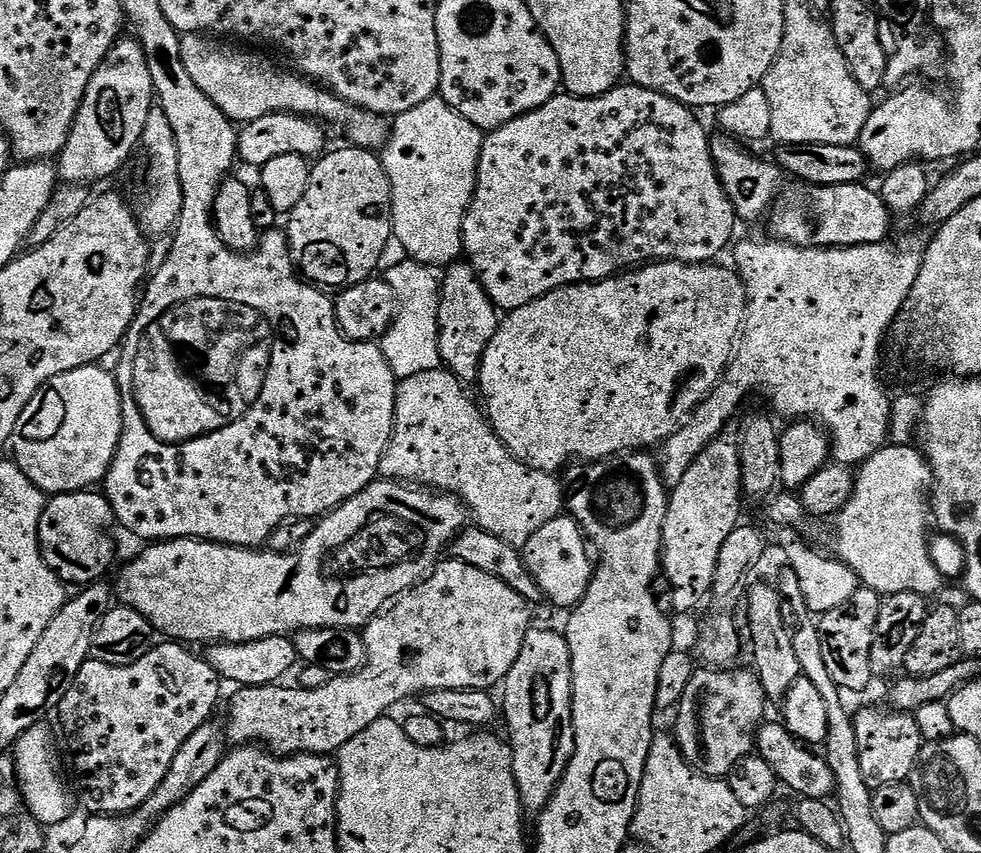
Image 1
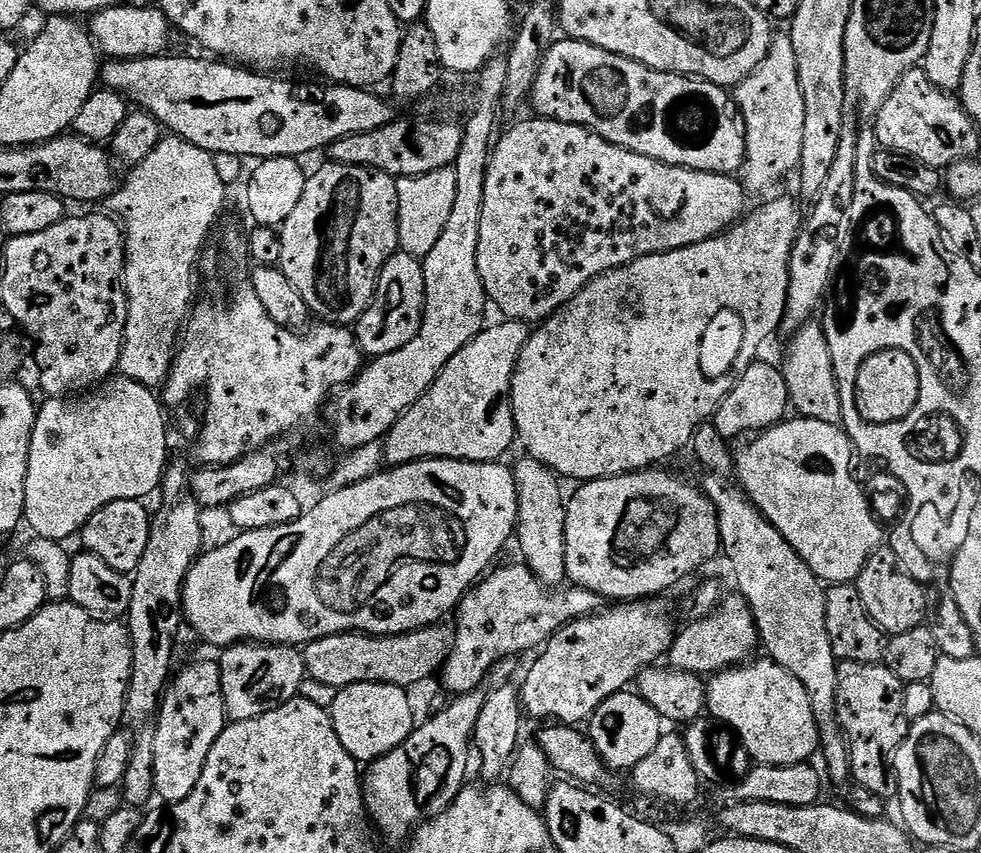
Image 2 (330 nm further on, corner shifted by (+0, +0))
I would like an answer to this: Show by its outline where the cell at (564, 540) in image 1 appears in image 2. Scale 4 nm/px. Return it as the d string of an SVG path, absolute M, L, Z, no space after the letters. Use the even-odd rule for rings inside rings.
M653 466L639 472L627 472L625 476L608 476L604 480L590 480L579 485L576 493L569 495L566 500L566 577L575 587L585 588L598 594L608 602L631 602L633 600L647 600L664 594L667 588L683 582L687 576L692 576L703 564L708 564L717 555L721 555L720 523L718 514L699 487L687 484L680 476L672 472L663 472L660 466Z

